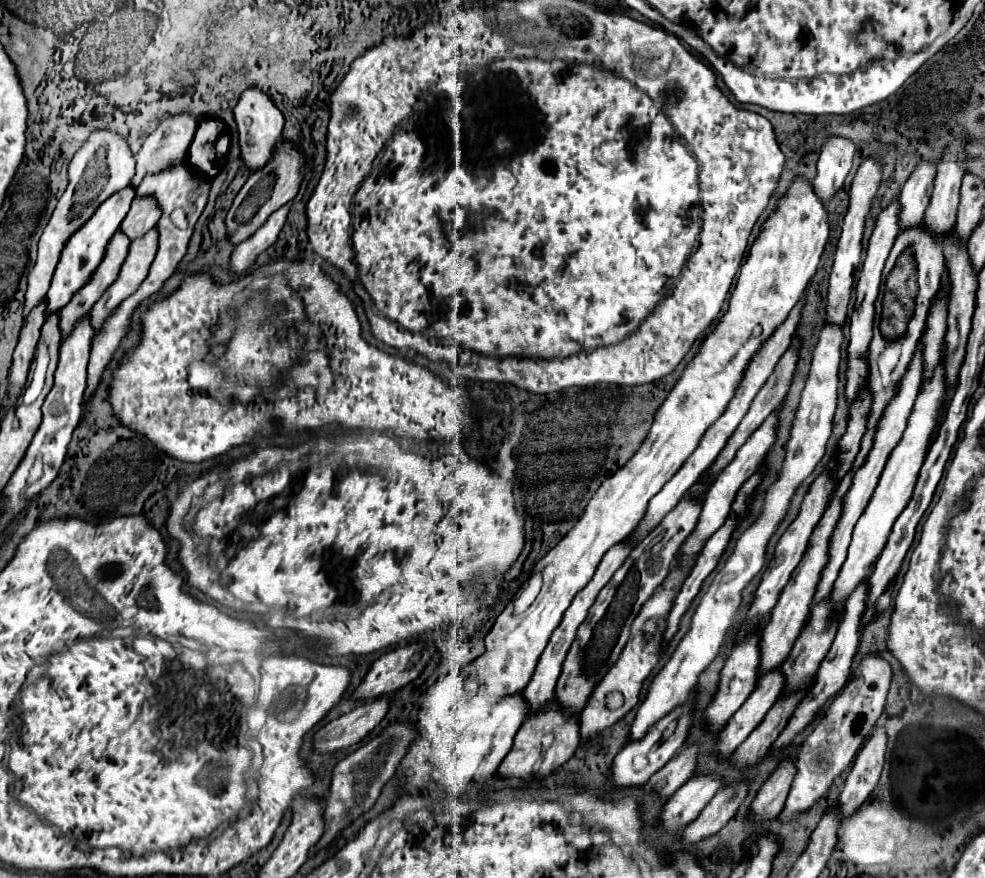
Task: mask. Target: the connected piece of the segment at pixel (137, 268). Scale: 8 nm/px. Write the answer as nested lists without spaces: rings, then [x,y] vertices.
[[[153,228],[149,234],[145,234],[139,240],[133,240],[129,248],[129,256],[119,272],[119,278],[107,292],[101,296],[101,300],[93,306],[91,310],[91,326],[95,326],[95,336],[101,332],[105,320],[109,314],[123,302],[127,296],[131,296],[139,284],[147,278],[149,266],[155,258],[155,248],[157,248],[157,230]]]

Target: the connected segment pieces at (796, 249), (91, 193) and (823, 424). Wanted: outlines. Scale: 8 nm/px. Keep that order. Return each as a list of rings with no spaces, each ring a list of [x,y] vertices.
[[[795,180],[787,196],[779,200],[777,212],[763,224],[757,242],[751,246],[749,258],[743,264],[737,286],[731,294],[729,310],[705,336],[699,352],[687,364],[667,400],[655,412],[653,426],[639,450],[623,468],[601,484],[571,532],[535,564],[533,574],[537,572],[543,578],[535,602],[519,616],[513,616],[511,602],[487,634],[487,650],[471,664],[471,672],[477,672],[479,680],[483,680],[489,690],[507,696],[511,692],[521,692],[527,686],[553,630],[559,626],[575,594],[593,578],[603,554],[627,538],[627,532],[633,532],[635,524],[643,518],[651,496],[655,496],[655,492],[659,492],[659,488],[663,488],[663,484],[671,480],[681,464],[693,454],[705,430],[725,412],[735,396],[735,388],[755,352],[759,352],[763,342],[771,338],[775,328],[783,324],[791,308],[799,302],[815,274],[827,238],[829,224],[823,202],[819,202],[809,182]]]
[[[107,130],[93,132],[89,140],[81,146],[81,150],[75,154],[75,158],[69,164],[69,186],[59,198],[59,204],[39,240],[39,256],[29,272],[23,320],[27,318],[27,312],[31,312],[31,308],[35,308],[35,304],[41,304],[41,300],[45,298],[61,250],[65,248],[67,240],[95,214],[99,204],[103,204],[109,196],[113,196],[115,192],[123,190],[129,184],[133,172],[135,172],[135,158],[129,150],[129,144],[119,134],[111,134]]]
[[[827,324],[821,330],[819,342],[813,350],[813,362],[811,362],[811,370],[809,370],[809,376],[807,376],[807,384],[805,384],[799,408],[797,408],[793,424],[791,424],[791,438],[787,442],[787,454],[785,454],[779,478],[765,492],[765,502],[763,502],[761,514],[753,520],[753,524],[747,530],[741,532],[741,536],[737,538],[733,552],[727,558],[725,566],[717,572],[709,590],[703,594],[703,598],[701,598],[701,602],[699,602],[699,606],[693,614],[689,632],[683,636],[683,640],[679,642],[679,646],[675,648],[675,652],[671,654],[671,658],[663,666],[663,670],[653,678],[649,692],[647,692],[647,698],[643,700],[643,704],[637,710],[635,722],[631,726],[629,740],[639,740],[641,736],[645,736],[647,730],[651,728],[651,724],[655,724],[659,718],[663,718],[665,714],[669,714],[671,710],[675,710],[679,704],[683,704],[687,700],[689,692],[697,684],[699,674],[717,656],[717,652],[719,652],[719,648],[725,640],[725,634],[731,628],[735,614],[741,606],[743,590],[757,576],[757,572],[763,568],[767,544],[769,544],[771,536],[775,534],[775,530],[779,528],[779,524],[783,522],[783,518],[789,510],[789,502],[791,502],[797,486],[813,472],[813,468],[823,458],[825,444],[831,436],[833,414],[835,414],[835,406],[837,406],[837,386],[839,386],[837,374],[839,374],[839,360],[841,360],[841,352],[839,352],[841,342],[843,342],[843,326],[837,328],[837,324]]]

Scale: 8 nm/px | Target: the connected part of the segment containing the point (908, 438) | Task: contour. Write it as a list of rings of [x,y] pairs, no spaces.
[[[943,362],[935,368],[935,374],[929,382],[923,382],[921,386],[921,392],[915,400],[915,408],[909,416],[909,424],[907,424],[907,430],[901,438],[901,442],[897,444],[897,448],[891,452],[889,460],[887,460],[887,466],[881,474],[881,480],[871,496],[871,502],[869,506],[865,508],[863,516],[859,518],[855,530],[853,530],[853,540],[851,540],[851,546],[849,546],[849,556],[839,572],[839,578],[833,586],[833,592],[829,594],[831,596],[831,602],[835,604],[845,604],[845,600],[851,596],[851,592],[857,588],[857,584],[867,576],[869,568],[873,566],[873,562],[879,558],[879,554],[883,552],[883,546],[887,544],[887,536],[893,528],[893,522],[897,520],[899,512],[905,510],[907,502],[911,500],[911,494],[913,494],[913,488],[915,488],[915,480],[919,476],[919,468],[923,466],[923,460],[925,460],[925,454],[927,454],[927,448],[931,444],[931,436],[937,428],[937,416],[939,416],[939,404],[945,396],[945,376],[943,376]]]

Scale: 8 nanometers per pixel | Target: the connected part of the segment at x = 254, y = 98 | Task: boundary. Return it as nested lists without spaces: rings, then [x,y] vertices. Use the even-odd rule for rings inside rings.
[[[249,88],[243,92],[239,104],[235,106],[235,122],[237,122],[237,132],[239,132],[239,148],[241,148],[241,160],[249,172],[257,172],[271,160],[273,150],[279,142],[281,130],[283,130],[283,114],[279,108],[273,104],[269,96],[265,96],[259,88]]]

